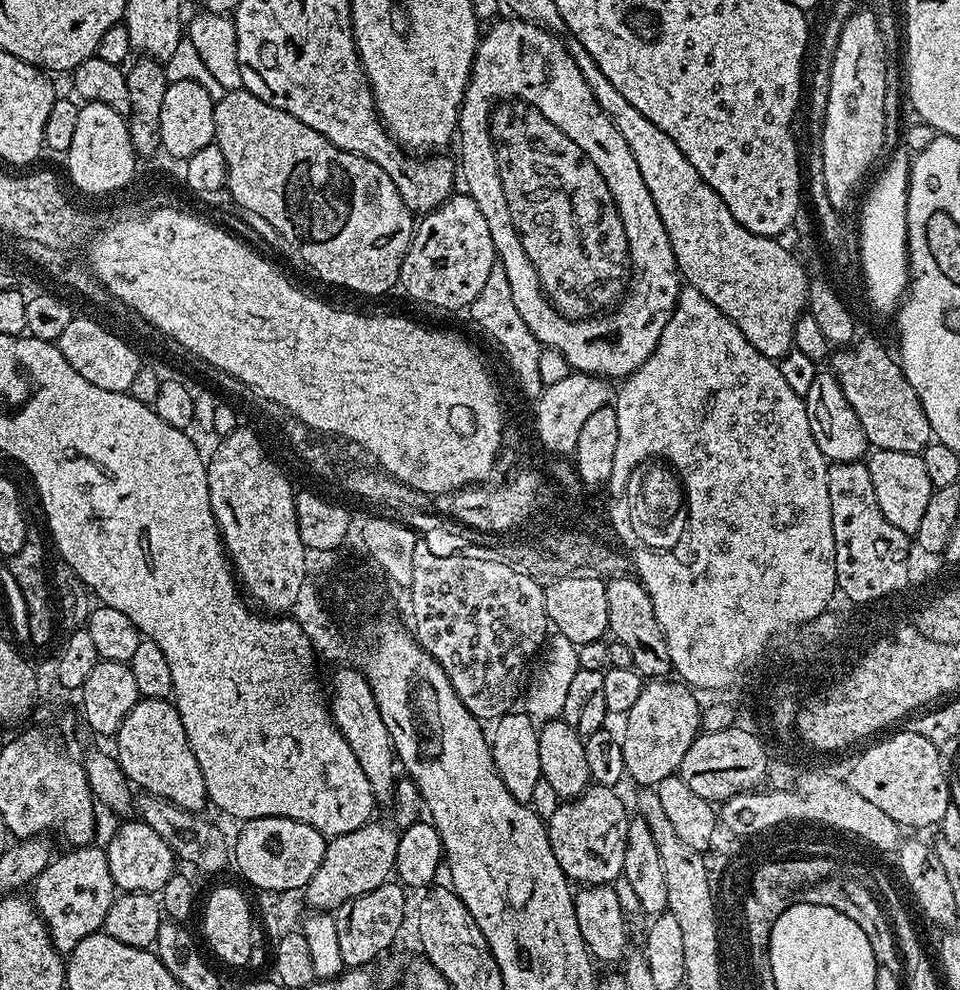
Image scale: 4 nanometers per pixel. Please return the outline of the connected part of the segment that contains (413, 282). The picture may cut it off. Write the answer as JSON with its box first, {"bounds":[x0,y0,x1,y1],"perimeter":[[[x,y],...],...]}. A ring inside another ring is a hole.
{"bounds":[399,194,498,309],"perimeter":[[[453,194],[421,220],[424,221],[415,225],[412,241],[402,262],[399,287],[408,291],[410,299],[429,304],[432,308],[467,309],[478,298],[490,270],[498,264],[494,238],[490,234],[490,226],[486,226],[486,218],[482,218],[482,210],[478,210],[478,202],[467,194]]]}

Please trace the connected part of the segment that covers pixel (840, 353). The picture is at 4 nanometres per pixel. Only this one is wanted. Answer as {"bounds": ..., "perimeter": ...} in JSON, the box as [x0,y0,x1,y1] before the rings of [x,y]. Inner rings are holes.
{"bounds":[830,340,933,454],"perimeter":[[[859,340],[851,346],[841,347],[831,353],[830,371],[842,386],[846,402],[854,406],[854,414],[858,414],[858,422],[862,422],[862,430],[866,430],[869,445],[876,450],[902,450],[917,454],[923,452],[925,446],[933,439],[932,427],[922,410],[918,394],[914,394],[914,386],[910,386],[904,369],[900,367],[893,353],[891,356],[876,340]]]}

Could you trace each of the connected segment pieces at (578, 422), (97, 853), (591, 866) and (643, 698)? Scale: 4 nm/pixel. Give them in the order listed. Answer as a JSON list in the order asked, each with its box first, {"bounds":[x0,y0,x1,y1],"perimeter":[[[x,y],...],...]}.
[{"bounds":[536,370,608,458],"perimeter":[[[575,370],[569,371],[562,382],[557,382],[555,386],[545,388],[540,393],[536,404],[536,436],[560,458],[568,458],[576,451],[578,434],[582,434],[582,426],[586,423],[586,418],[594,414],[594,410],[605,407],[608,396],[607,379],[591,376],[585,372]]]},{"bounds":[30,847,118,954],"perimeter":[[[103,847],[72,848],[53,858],[31,885],[30,899],[48,928],[56,951],[67,954],[90,934],[101,931],[104,919],[118,895],[114,878],[110,878],[108,853]]]},{"bounds":[548,783,630,885],"perimeter":[[[593,783],[580,796],[559,804],[548,819],[548,837],[558,858],[558,866],[577,885],[612,884],[624,875],[626,862],[626,830],[630,808],[624,805],[616,788],[607,788]]]},{"bounds":[620,678,702,786],"perimeter":[[[656,678],[645,683],[642,694],[638,694],[638,702],[634,702],[623,721],[620,745],[624,771],[629,777],[633,776],[640,786],[654,786],[662,782],[662,778],[677,775],[682,758],[686,758],[686,750],[690,750],[702,731],[702,704],[692,697],[693,689],[683,682],[668,682],[667,679]]]}]

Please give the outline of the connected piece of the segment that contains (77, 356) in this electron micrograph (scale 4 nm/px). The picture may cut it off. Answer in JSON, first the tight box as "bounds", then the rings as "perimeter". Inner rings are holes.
{"bounds":[58,315,142,392],"perimeter":[[[73,315],[70,326],[62,330],[58,341],[60,353],[86,378],[86,382],[94,382],[102,390],[111,392],[128,392],[130,382],[134,382],[138,370],[142,367],[140,356],[131,348],[133,346],[124,336],[112,333],[99,320],[91,315]]]}

